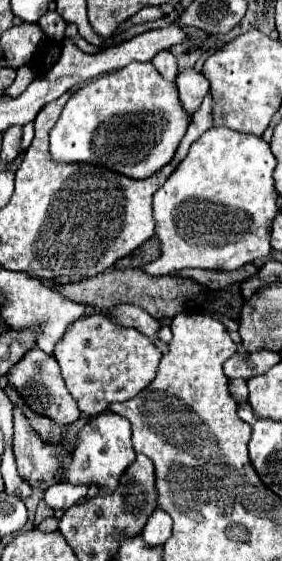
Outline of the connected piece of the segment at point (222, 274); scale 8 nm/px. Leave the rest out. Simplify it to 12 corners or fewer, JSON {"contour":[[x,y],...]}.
{"contour":[[253,263],[235,271],[183,269],[177,275],[209,289],[243,283],[257,273]]}

